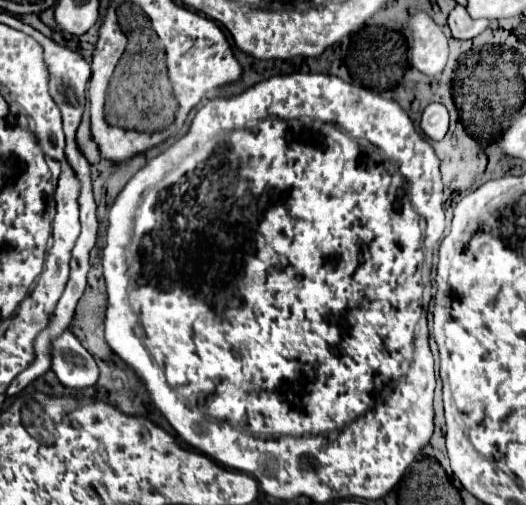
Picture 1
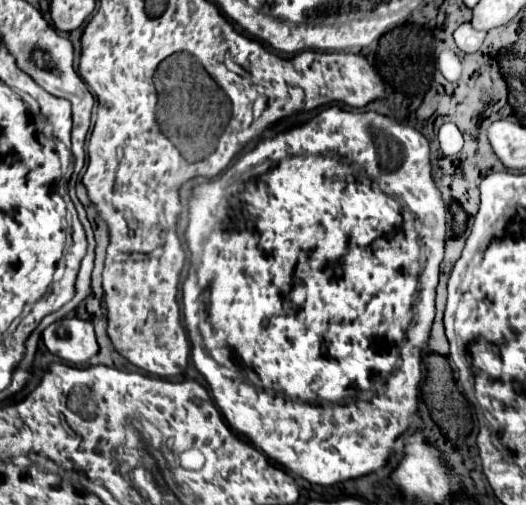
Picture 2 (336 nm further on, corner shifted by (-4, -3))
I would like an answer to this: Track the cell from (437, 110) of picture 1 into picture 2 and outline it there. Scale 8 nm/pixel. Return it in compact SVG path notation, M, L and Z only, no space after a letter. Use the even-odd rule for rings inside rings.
M444 123L440 127L438 141L440 141L440 147L442 147L444 155L456 155L456 153L460 153L460 149L464 145L462 133L460 133L460 129L454 123Z

